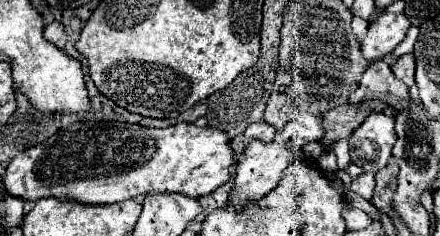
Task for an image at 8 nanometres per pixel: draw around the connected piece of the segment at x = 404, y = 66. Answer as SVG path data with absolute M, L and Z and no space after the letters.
M413 55L399 57L397 63L393 65L393 73L395 73L397 79L401 79L409 87L411 95L417 95L417 85L415 85L415 59L413 59Z

